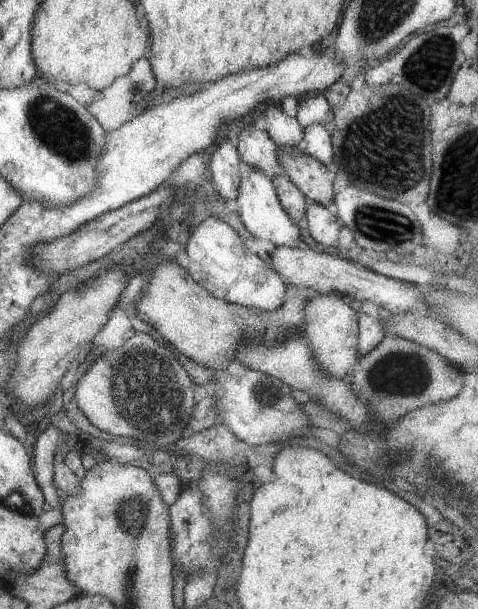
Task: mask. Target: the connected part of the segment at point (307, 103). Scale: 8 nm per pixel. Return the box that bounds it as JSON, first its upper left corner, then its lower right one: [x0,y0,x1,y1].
[295,94,333,129]

